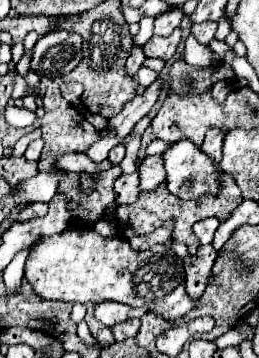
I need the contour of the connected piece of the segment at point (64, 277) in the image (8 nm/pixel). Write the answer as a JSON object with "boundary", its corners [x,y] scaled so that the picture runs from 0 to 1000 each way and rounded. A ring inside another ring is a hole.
{"boundary":[[[355,637],[324,642],[255,642],[193,665],[154,665],[131,682],[116,721],[100,726],[100,777],[170,838],[239,838],[239,844],[309,844],[309,849],[378,849],[378,844],[463,844],[494,855],[564,855],[587,872],[649,894],[680,894],[749,860],[749,838],[718,827],[710,810],[710,743],[703,726],[656,698],[649,682],[602,682],[579,698],[510,698],[494,670],[471,659],[402,665]]]}

